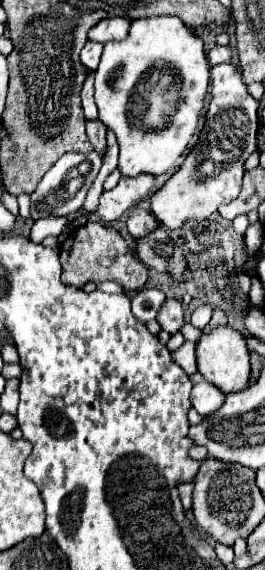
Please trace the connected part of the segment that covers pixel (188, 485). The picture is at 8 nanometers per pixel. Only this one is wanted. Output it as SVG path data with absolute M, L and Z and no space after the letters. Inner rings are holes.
M191 480L191 482L177 482L177 492L179 492L179 498L181 498L181 502L183 502L183 508L189 510L189 508L191 508L193 480Z

